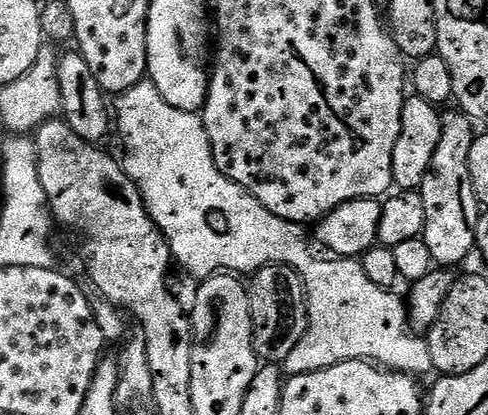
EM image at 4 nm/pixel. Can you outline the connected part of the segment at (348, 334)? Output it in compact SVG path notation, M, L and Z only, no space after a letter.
M143 81L132 85L132 89L122 92L117 96L118 111L116 107L116 131L122 134L122 143L126 146L126 159L124 158L124 166L130 175L130 179L140 189L142 200L146 202L148 213L152 217L152 221L162 230L162 235L168 241L171 256L194 278L194 281L201 281L210 275L219 273L253 273L262 267L266 267L270 263L282 263L286 267L291 267L293 271L297 271L301 277L302 283L306 286L306 308L308 309L308 329L304 333L304 337L300 337L300 345L296 345L296 349L292 349L292 353L288 353L284 364L284 371L287 376L303 375L309 371L319 371L325 367L331 367L337 363L344 361L352 361L353 359L364 359L372 363L379 364L392 371L404 371L407 375L415 377L423 377L422 375L431 374L434 371L432 365L432 353L430 352L429 342L421 334L415 332L410 325L410 317L408 314L407 304L393 290L381 287L380 285L372 285L372 281L368 281L368 277L364 274L361 262L354 257L325 257L326 259L317 259L314 251L305 243L306 235L301 226L297 223L289 223L280 217L276 217L276 213L272 213L268 209L264 209L264 205L260 205L260 201L256 201L256 197L249 195L244 188L236 185L236 181L232 181L224 173L220 173L220 169L216 165L216 161L212 157L212 145L208 141L208 133L204 129L204 121L201 114L185 111L184 109L172 109L172 105L168 105L168 101L164 101L164 97L160 97L160 89L156 89L156 85L149 81Z

